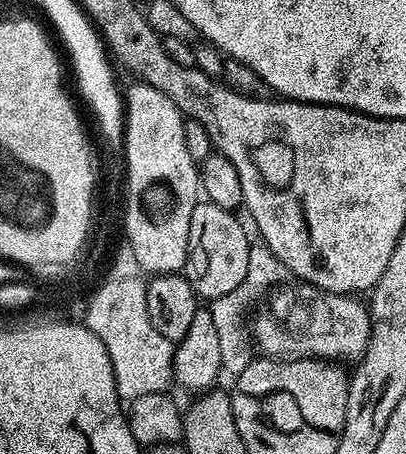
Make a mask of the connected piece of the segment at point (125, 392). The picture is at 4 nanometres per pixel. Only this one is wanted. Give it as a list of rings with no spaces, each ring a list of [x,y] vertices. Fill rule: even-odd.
[[[111,280],[110,283],[102,284],[93,292],[89,300],[84,325],[90,332],[94,332],[94,336],[98,336],[98,340],[102,340],[102,344],[106,344],[106,352],[110,352],[110,364],[114,368],[114,384],[118,388],[118,396],[125,403],[131,404],[136,398],[151,393],[163,394],[168,390],[168,385],[170,387],[173,385],[172,365],[176,348],[172,341],[154,328],[154,323],[150,320],[145,283]]]

